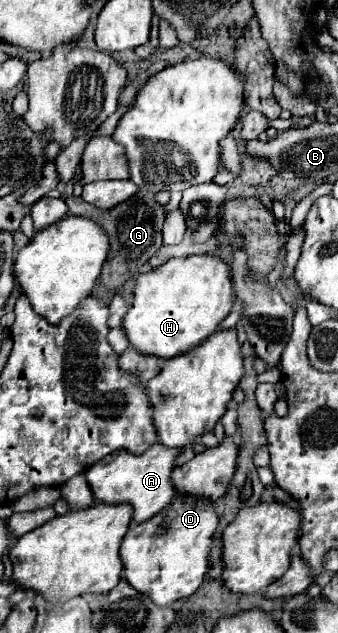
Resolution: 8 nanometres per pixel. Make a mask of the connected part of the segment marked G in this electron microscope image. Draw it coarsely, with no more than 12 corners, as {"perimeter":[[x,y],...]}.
{"perimeter":[[154,192],[104,212],[78,196],[70,214],[102,224],[110,254],[100,282],[122,288],[162,246]]}

